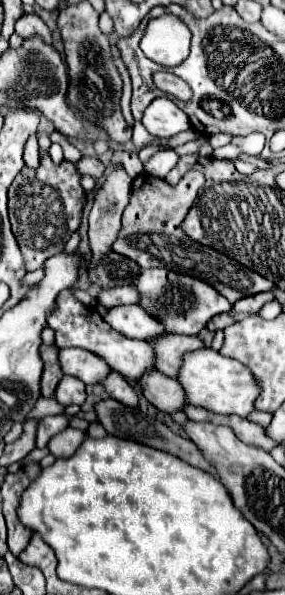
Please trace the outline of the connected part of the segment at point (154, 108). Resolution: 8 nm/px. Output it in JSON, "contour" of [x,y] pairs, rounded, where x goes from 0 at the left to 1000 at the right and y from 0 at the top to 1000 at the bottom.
{"contour":[[[544,165],[502,188],[495,208],[530,229],[600,232],[656,215],[670,215],[663,198],[635,188],[593,165]]]}

